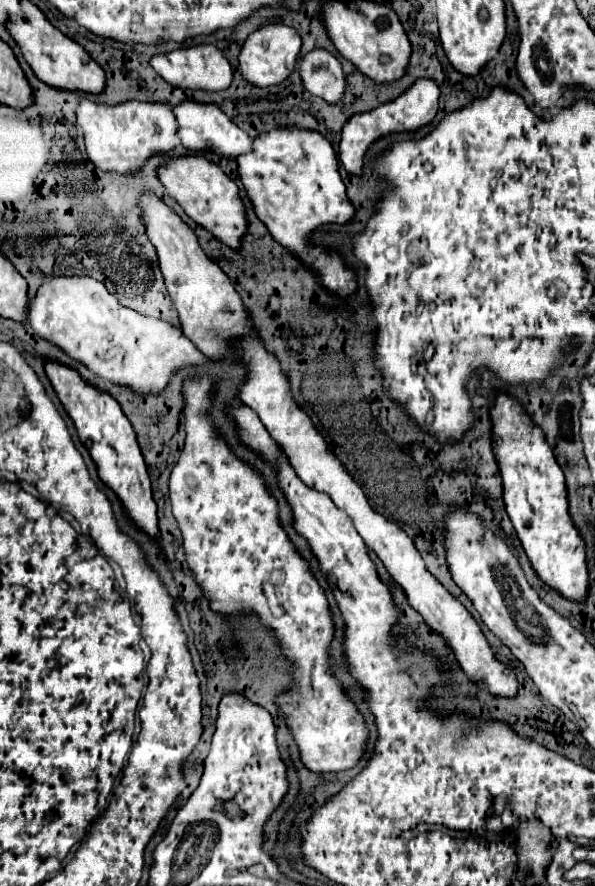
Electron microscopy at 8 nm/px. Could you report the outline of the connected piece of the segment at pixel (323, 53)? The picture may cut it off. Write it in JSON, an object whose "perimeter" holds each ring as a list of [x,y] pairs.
{"perimeter":[[[314,49],[300,59],[300,79],[312,95],[328,103],[336,103],[346,89],[338,57],[326,49]]]}

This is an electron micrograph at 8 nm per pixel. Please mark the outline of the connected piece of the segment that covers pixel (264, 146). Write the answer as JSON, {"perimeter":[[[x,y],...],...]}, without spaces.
{"perimeter":[[[278,127],[272,129],[268,133],[260,133],[258,137],[252,139],[254,149],[252,149],[252,159],[242,159],[238,157],[238,175],[240,181],[246,189],[248,199],[254,205],[254,211],[258,215],[260,221],[264,221],[264,225],[268,227],[268,231],[272,233],[272,237],[282,243],[284,247],[288,247],[294,255],[302,257],[310,267],[314,267],[320,273],[320,281],[324,283],[324,287],[328,287],[328,291],[340,295],[340,297],[348,297],[350,293],[356,291],[356,277],[352,271],[348,271],[344,267],[344,263],[340,261],[340,257],[336,253],[326,253],[324,249],[316,249],[316,247],[308,247],[306,237],[312,229],[316,229],[318,225],[324,223],[348,223],[354,215],[354,207],[350,205],[348,197],[346,197],[346,187],[342,183],[340,171],[338,171],[338,159],[336,153],[330,145],[330,141],[320,135],[318,131],[312,129],[298,129],[298,127]]]}

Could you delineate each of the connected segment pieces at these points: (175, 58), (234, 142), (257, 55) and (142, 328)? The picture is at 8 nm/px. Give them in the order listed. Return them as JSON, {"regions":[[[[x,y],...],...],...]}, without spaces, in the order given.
{"regions":[[[[190,45],[180,47],[170,53],[158,53],[150,57],[150,65],[156,69],[160,77],[164,77],[170,85],[182,87],[182,89],[206,89],[206,91],[220,91],[226,89],[232,81],[232,67],[222,55],[222,51],[216,45]]],[[[182,101],[174,107],[174,115],[178,121],[178,137],[186,149],[214,149],[218,153],[224,153],[226,157],[236,159],[240,153],[248,153],[252,147],[250,137],[242,129],[238,129],[216,103]]],[[[282,23],[260,25],[256,31],[252,31],[248,35],[248,39],[242,45],[242,51],[238,57],[242,77],[258,87],[268,87],[268,85],[280,83],[294,69],[294,65],[298,61],[298,53],[300,53],[300,35],[296,33],[296,29],[282,25]]],[[[52,275],[38,287],[34,299],[30,301],[28,315],[30,315],[32,329],[40,337],[52,341],[74,359],[88,365],[98,375],[122,385],[130,385],[138,395],[160,391],[168,383],[172,371],[186,365],[200,365],[204,359],[204,355],[196,349],[196,345],[190,339],[186,339],[182,329],[120,305],[120,301],[106,289],[106,285],[94,277]]]]}

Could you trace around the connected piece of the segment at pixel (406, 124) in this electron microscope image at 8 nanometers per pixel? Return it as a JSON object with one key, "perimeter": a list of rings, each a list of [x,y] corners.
{"perimeter":[[[420,77],[420,79],[414,81],[412,87],[408,87],[394,101],[382,103],[380,107],[376,107],[372,111],[352,115],[342,127],[342,137],[340,137],[340,145],[338,145],[338,159],[342,161],[342,165],[350,173],[360,175],[362,157],[364,157],[368,145],[382,135],[388,135],[388,133],[394,133],[394,131],[416,131],[418,127],[430,123],[434,119],[436,111],[438,111],[438,95],[440,95],[438,83],[430,77]]]}

